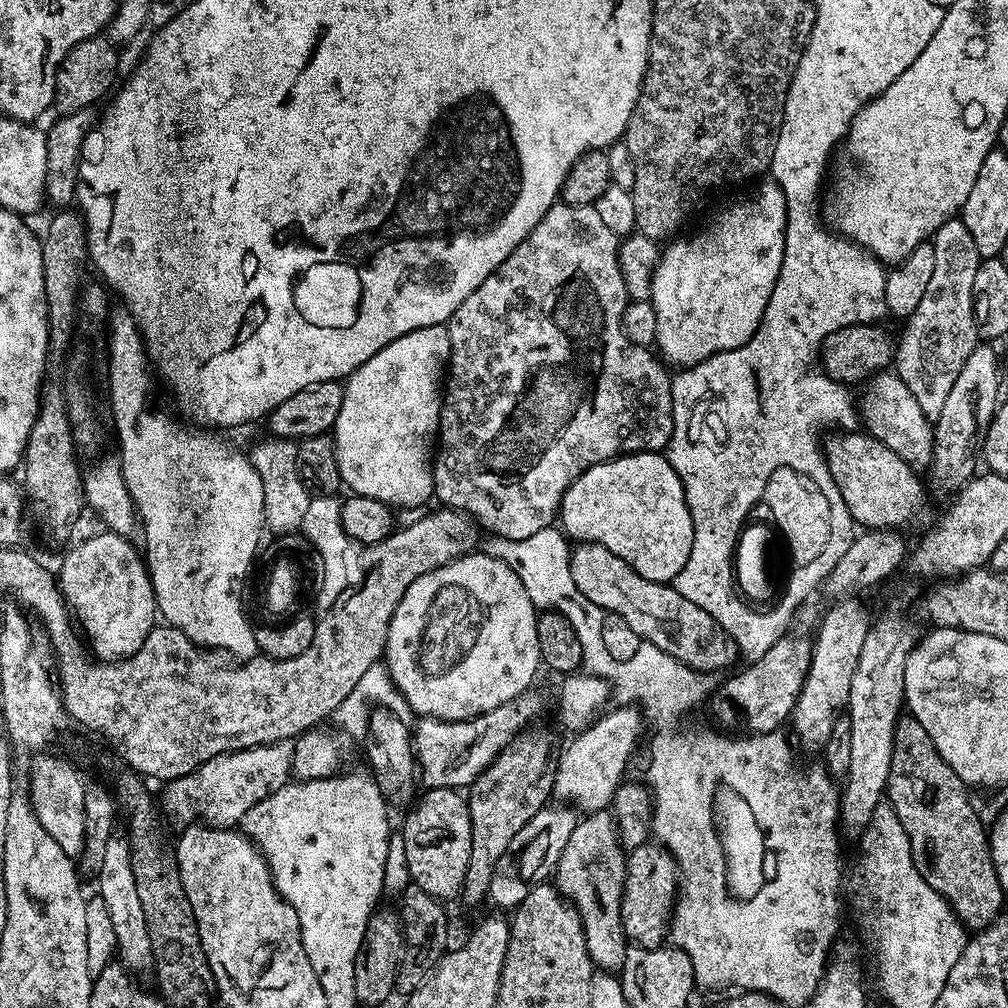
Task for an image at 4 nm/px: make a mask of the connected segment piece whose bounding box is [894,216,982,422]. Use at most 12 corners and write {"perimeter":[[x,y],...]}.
{"perimeter":[[956,216],[903,321],[894,372],[935,422],[978,345],[982,258]]}

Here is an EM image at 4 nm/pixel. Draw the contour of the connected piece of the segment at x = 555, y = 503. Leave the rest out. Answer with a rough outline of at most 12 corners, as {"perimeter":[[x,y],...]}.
{"perimeter":[[557,202],[454,310],[434,496],[504,539],[660,452],[617,236]]}

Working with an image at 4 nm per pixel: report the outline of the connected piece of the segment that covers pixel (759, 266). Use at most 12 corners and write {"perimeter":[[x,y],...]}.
{"perimeter":[[775,182],[659,253],[654,348],[693,368],[758,330],[782,268]]}

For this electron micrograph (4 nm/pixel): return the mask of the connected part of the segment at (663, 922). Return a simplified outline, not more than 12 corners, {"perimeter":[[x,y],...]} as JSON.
{"perimeter":[[649,842],[624,861],[620,913],[637,948],[658,948],[678,895],[676,859]]}

